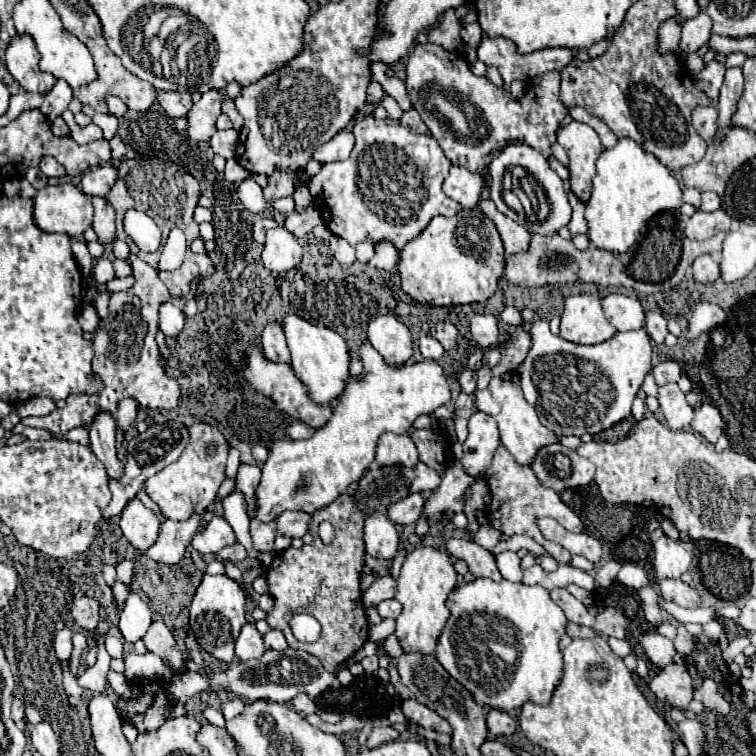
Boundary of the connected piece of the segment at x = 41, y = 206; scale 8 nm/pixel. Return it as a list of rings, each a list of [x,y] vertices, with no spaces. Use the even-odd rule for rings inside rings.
[[[72,183],[44,187],[34,197],[34,221],[42,231],[68,233],[78,239],[92,227],[90,197]]]

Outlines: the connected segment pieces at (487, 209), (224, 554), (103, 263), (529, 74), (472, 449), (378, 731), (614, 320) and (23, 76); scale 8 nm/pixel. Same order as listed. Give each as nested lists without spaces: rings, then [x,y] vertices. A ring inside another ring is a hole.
[[[482,201],[480,209],[494,221],[494,225],[502,237],[506,253],[526,253],[528,251],[532,235],[522,225],[518,225],[510,217],[504,217],[504,213],[500,213],[496,209],[496,205],[492,205],[492,201]]]
[[[240,543],[230,545],[230,547],[224,547],[222,551],[216,553],[216,559],[218,559],[218,561],[232,561],[232,563],[238,563],[238,561],[242,561],[244,557],[246,557],[246,549],[244,549]]]
[[[100,257],[100,259],[94,263],[94,267],[92,267],[92,271],[90,271],[90,277],[92,277],[92,281],[94,281],[96,285],[104,285],[106,281],[114,279],[112,263],[110,263],[106,257]]]
[[[484,37],[480,47],[476,49],[478,59],[488,67],[496,67],[504,79],[504,83],[512,83],[514,79],[532,81],[536,75],[548,71],[562,71],[570,61],[576,59],[574,49],[540,49],[528,55],[518,55],[512,41],[504,37]]]
[[[476,411],[468,421],[468,429],[470,429],[470,435],[462,443],[464,457],[460,463],[468,475],[480,477],[486,473],[486,469],[492,463],[492,457],[500,445],[498,427],[496,427],[496,421],[492,421],[492,417]]]
[[[374,727],[372,729],[372,735],[368,737],[368,747],[378,747],[378,745],[384,745],[384,743],[392,743],[400,737],[400,733],[392,727]]]
[[[612,293],[602,299],[602,307],[604,307],[606,319],[618,331],[634,331],[644,327],[644,311],[636,297]]]
[[[20,33],[14,35],[4,51],[4,63],[12,73],[14,81],[26,91],[44,95],[48,93],[48,89],[52,89],[56,79],[40,71],[38,61],[40,61],[40,51],[36,49],[36,43],[30,35],[20,35]]]

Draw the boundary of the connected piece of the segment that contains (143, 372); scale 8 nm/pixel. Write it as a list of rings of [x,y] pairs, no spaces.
[[[130,253],[128,261],[132,263],[132,273],[136,283],[128,291],[112,293],[108,305],[108,317],[100,323],[100,329],[94,337],[94,363],[92,367],[100,373],[102,381],[106,383],[104,393],[100,397],[68,397],[64,409],[56,409],[48,417],[26,417],[22,419],[24,425],[40,427],[50,431],[52,435],[64,435],[74,427],[88,427],[92,425],[98,413],[116,413],[118,403],[126,397],[132,397],[138,407],[146,409],[174,409],[178,405],[180,387],[178,383],[166,375],[160,353],[156,345],[158,333],[158,309],[166,303],[172,295],[166,285],[160,281],[158,271],[148,263],[140,261],[134,253]]]

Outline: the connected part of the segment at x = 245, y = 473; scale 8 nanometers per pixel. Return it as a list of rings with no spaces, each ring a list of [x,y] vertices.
[[[240,465],[238,475],[236,475],[236,487],[252,499],[256,495],[256,487],[260,483],[260,467],[258,465]]]

